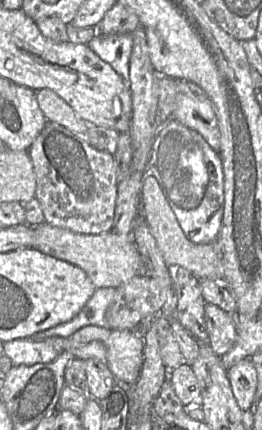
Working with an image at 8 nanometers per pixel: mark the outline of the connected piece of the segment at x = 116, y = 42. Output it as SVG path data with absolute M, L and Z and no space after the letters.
M97 33L87 46L108 63L124 80L129 82L129 62L133 48L130 33L103 35Z

